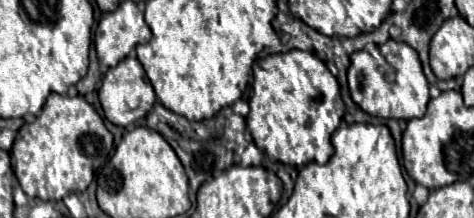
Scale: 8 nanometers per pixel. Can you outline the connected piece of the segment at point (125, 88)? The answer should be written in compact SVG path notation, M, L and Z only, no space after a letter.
M126 57L116 67L108 69L108 73L102 79L102 87L100 87L98 95L100 95L100 103L104 99L104 115L106 115L106 119L110 123L118 125L118 127L128 127L128 125L144 119L150 113L150 109L154 107L154 101L156 101L154 89L150 85L140 61L132 59L132 57Z

